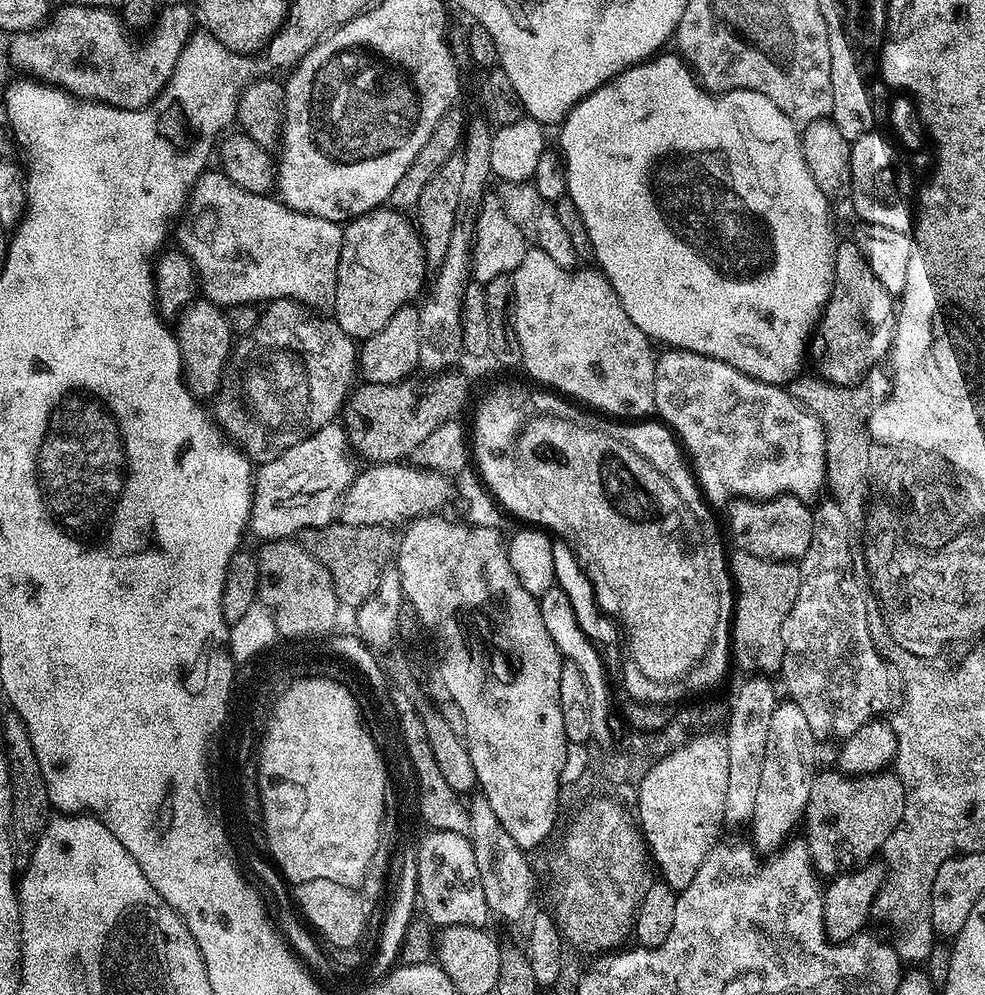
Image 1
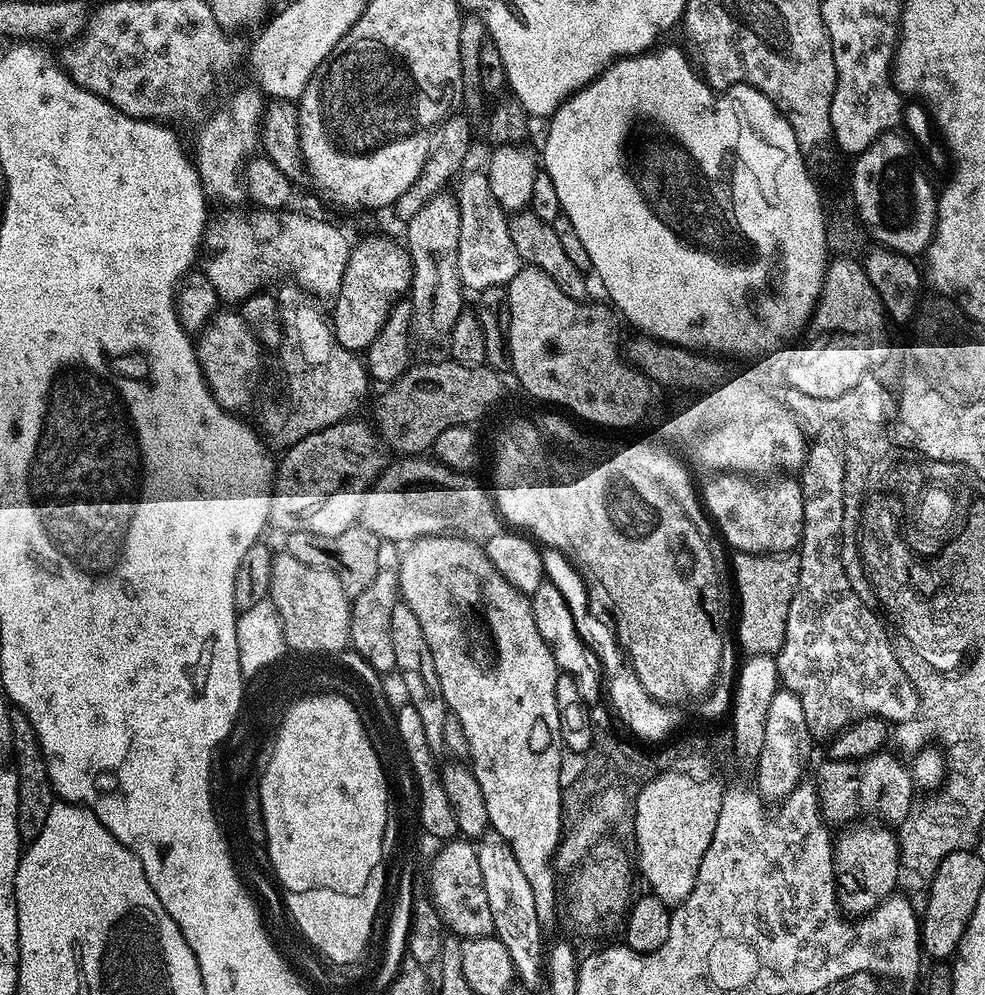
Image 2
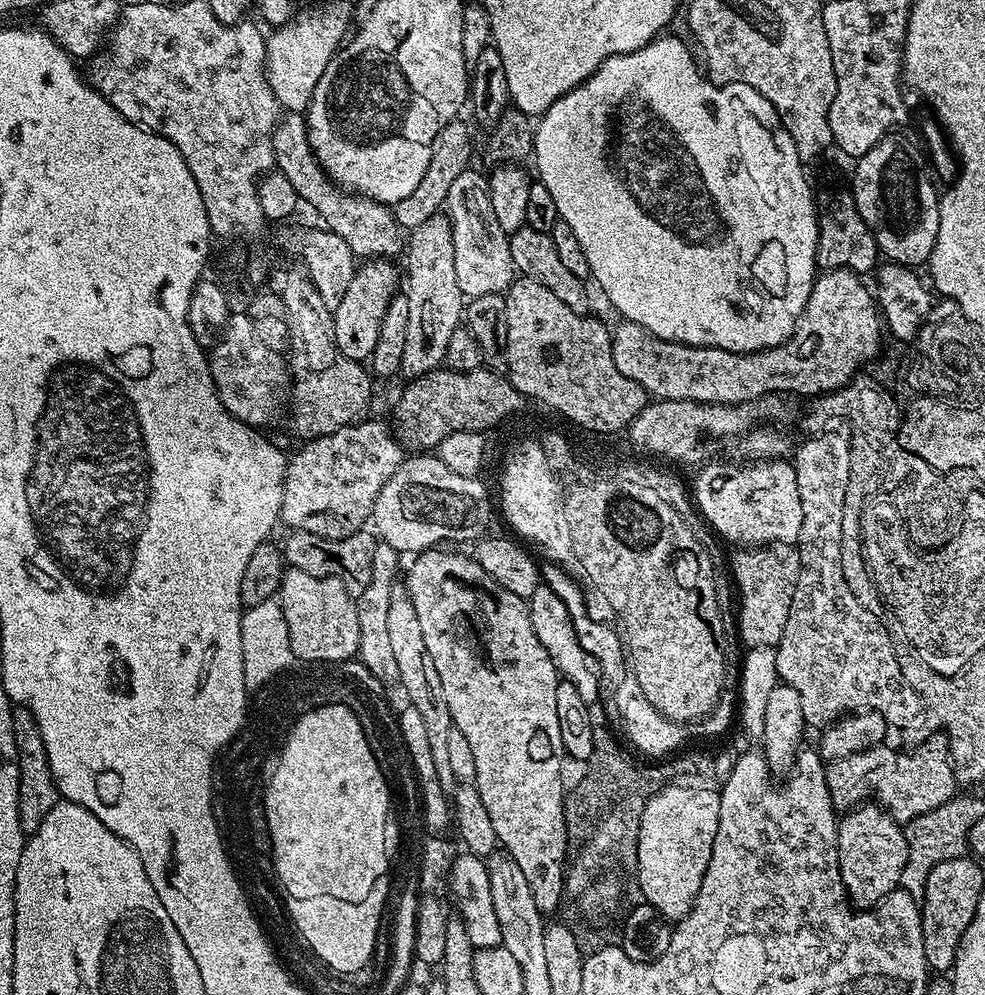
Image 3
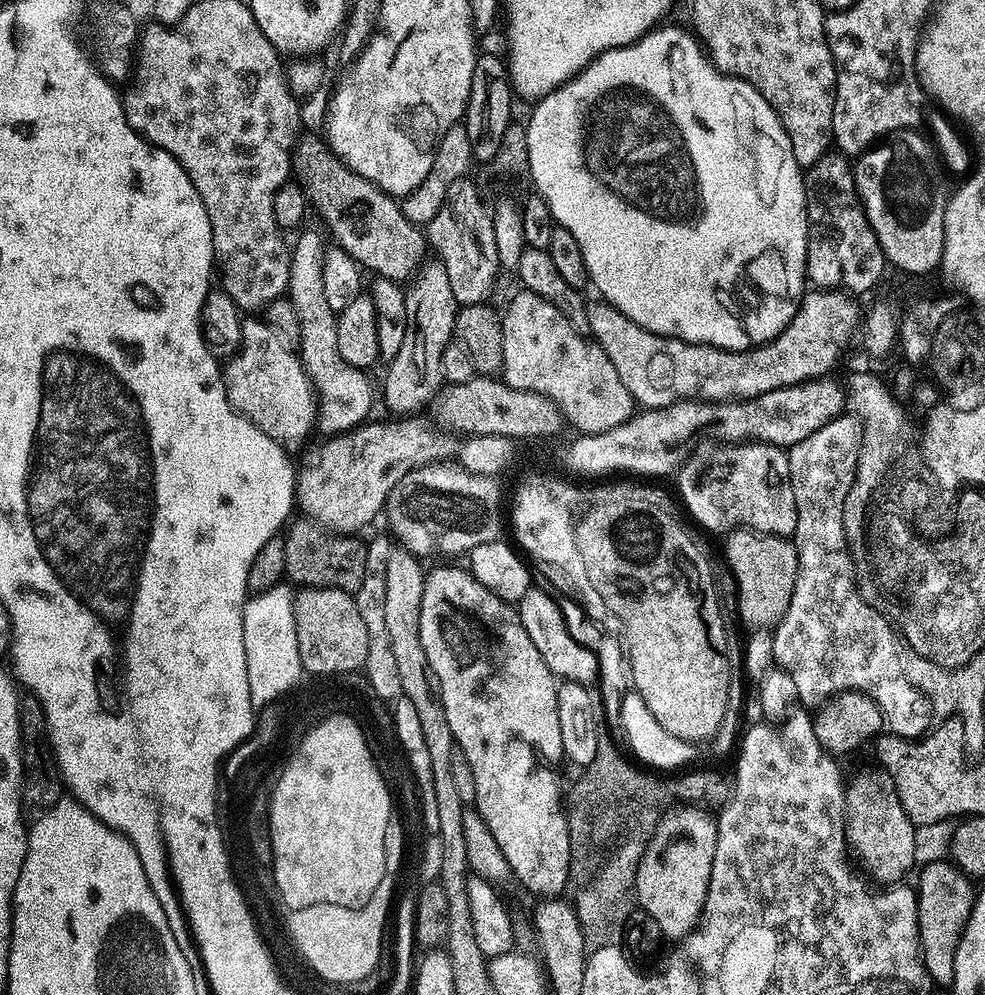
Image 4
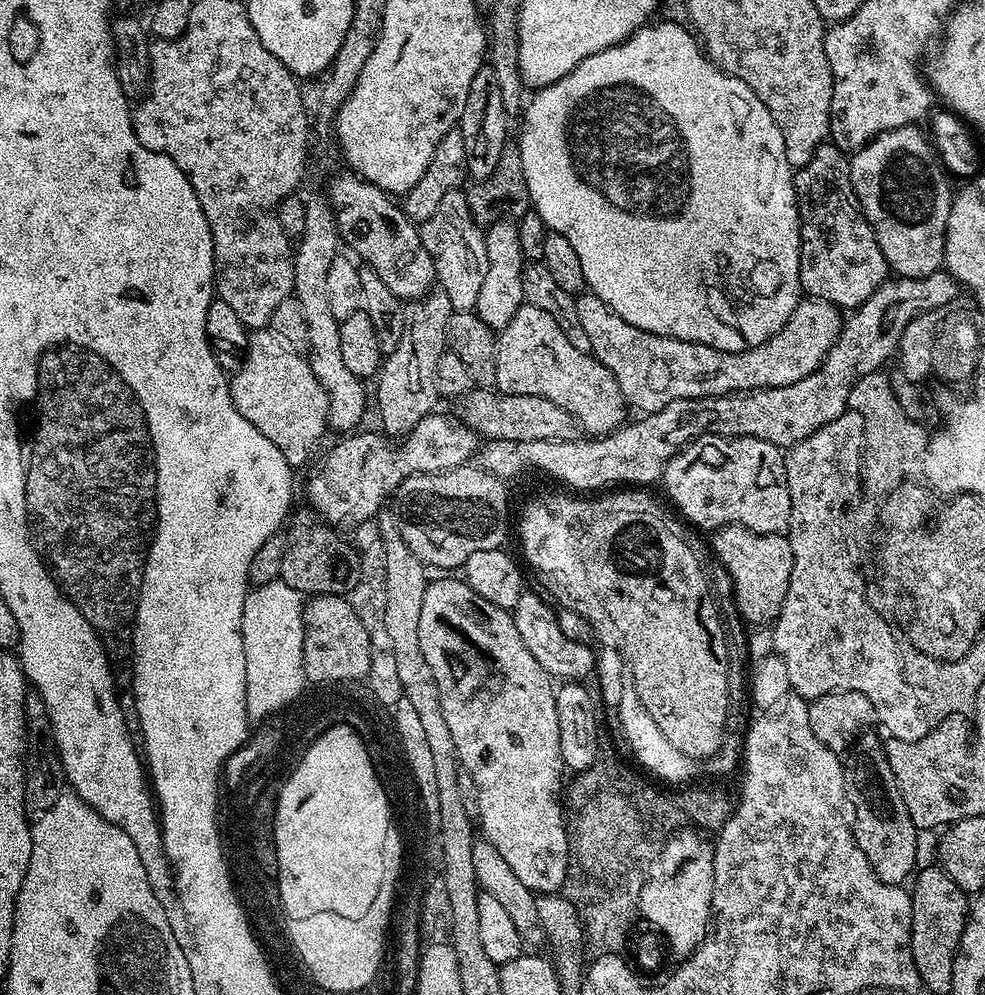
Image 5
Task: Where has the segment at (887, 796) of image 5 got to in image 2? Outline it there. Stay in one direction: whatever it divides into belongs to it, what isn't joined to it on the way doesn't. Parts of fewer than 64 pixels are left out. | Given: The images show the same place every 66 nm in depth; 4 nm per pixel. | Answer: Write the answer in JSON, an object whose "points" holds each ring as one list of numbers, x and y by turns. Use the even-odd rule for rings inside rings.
{"points":[[888,826,876,827,880,828,856,828,840,837,837,835,834,840,836,898,841,913,852,918,867,916,898,888,900,846,897,833]]}

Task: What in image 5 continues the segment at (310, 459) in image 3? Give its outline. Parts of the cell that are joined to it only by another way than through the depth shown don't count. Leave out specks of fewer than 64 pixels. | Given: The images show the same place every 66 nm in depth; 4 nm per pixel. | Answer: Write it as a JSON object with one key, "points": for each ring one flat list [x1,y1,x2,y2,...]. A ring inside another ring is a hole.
{"points":[[436,415,423,416,399,442,379,431,356,430,340,438,325,454,320,469,308,480,311,511,333,526,364,524,385,507,384,499,387,496,389,499,406,478,465,467,478,451,475,430,466,427,459,418,451,420]]}

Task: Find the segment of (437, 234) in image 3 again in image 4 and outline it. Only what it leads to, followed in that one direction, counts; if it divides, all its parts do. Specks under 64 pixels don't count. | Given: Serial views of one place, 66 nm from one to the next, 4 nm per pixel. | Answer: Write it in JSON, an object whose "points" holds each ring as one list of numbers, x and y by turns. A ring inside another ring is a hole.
{"points":[[433,258,434,260,421,263,418,271,411,277,410,285,406,292,406,318,408,319,408,325,406,326,406,338,402,341,402,350,398,350,398,358,387,361,386,368,388,373,384,376,384,404,389,408,389,413,392,414,416,414,420,407,427,405,431,401,432,397,440,391,442,385,445,383,444,371,442,370,442,354,446,350,446,346,452,343,454,339,454,333,456,330,456,313,458,311,458,305,454,298,454,290,450,290,450,277,446,272,446,266,441,263,439,259]]}

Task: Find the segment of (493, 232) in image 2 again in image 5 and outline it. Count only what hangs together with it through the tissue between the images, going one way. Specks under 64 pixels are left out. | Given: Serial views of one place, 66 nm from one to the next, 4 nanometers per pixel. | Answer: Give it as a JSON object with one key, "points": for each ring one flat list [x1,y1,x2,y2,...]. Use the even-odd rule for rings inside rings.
{"points":[[457,190,446,194,438,210,434,210,434,214,430,214,430,218,419,225,419,229,422,246,426,246,436,271,439,289,444,291,446,298,450,298,453,312,473,311,478,290,482,290,482,278,486,278,488,259,485,229,472,215,465,193]]}

